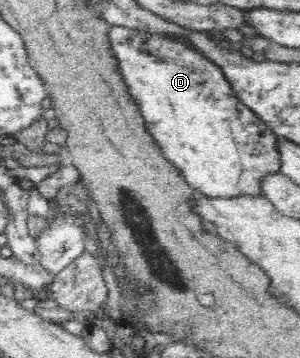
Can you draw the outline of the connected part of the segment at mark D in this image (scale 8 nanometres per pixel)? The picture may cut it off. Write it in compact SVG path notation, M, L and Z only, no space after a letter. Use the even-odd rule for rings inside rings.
M116 25L109 26L108 33L124 81L133 100L142 108L140 111L148 124L146 128L156 136L164 157L184 172L188 184L208 199L263 196L264 178L280 173L282 167L279 140L272 128L238 99L221 70L191 46L171 36Z

